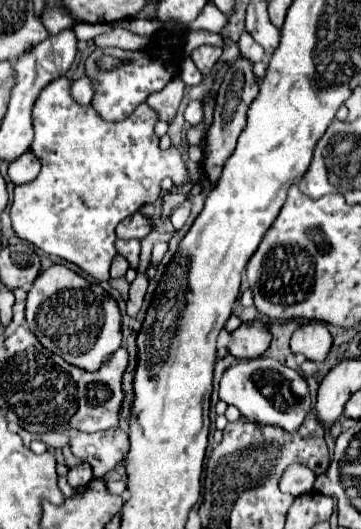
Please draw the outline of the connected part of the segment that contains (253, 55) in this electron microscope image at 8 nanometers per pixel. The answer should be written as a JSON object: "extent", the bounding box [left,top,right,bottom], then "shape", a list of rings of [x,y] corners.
{"extent":[238,30,264,62],"shape":[[[244,30],[242,33],[238,44],[240,53],[243,58],[251,60],[253,62],[258,62],[261,60],[264,54],[264,50],[253,40],[251,35],[246,30]]]}

